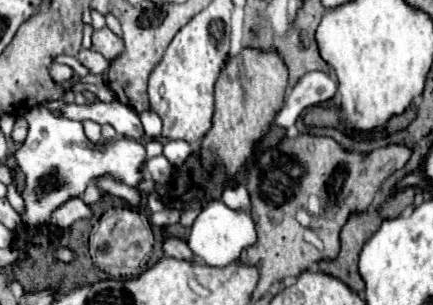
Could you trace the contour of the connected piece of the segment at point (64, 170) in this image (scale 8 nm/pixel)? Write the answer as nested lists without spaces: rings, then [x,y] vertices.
[[[35,106],[26,112],[28,118],[28,136],[22,146],[16,150],[16,162],[26,176],[26,214],[22,222],[40,228],[48,222],[52,210],[72,196],[82,196],[84,188],[98,174],[116,174],[126,180],[130,186],[136,186],[146,174],[138,168],[144,164],[146,152],[144,146],[130,138],[116,138],[110,144],[96,146],[84,133],[84,124],[78,120],[66,120],[52,116],[44,106]]]

